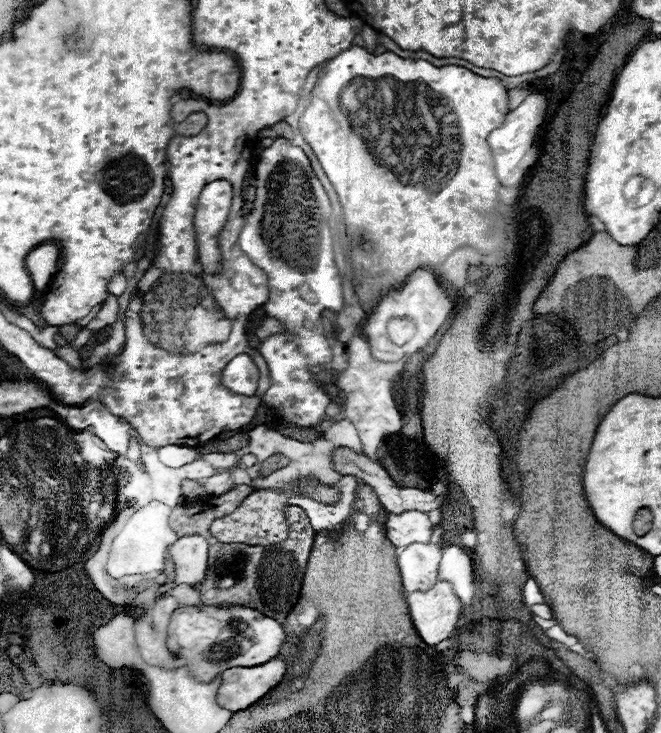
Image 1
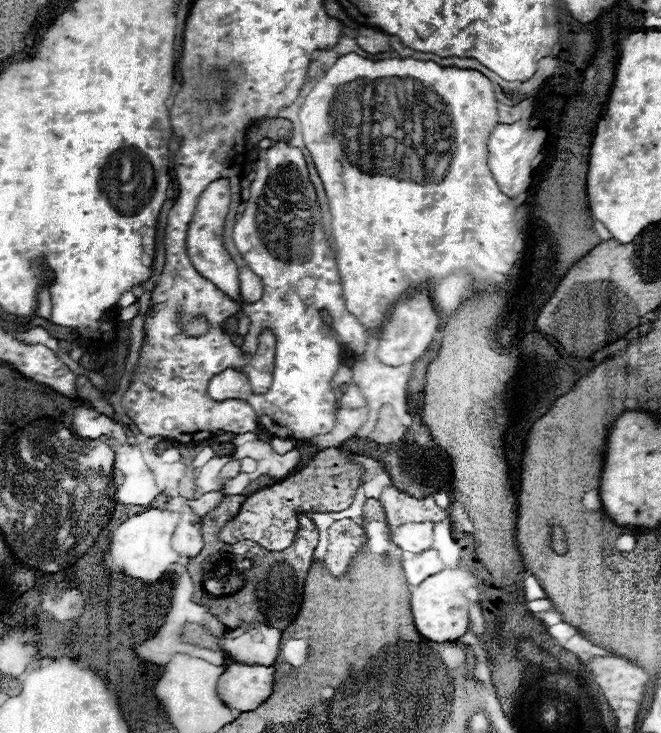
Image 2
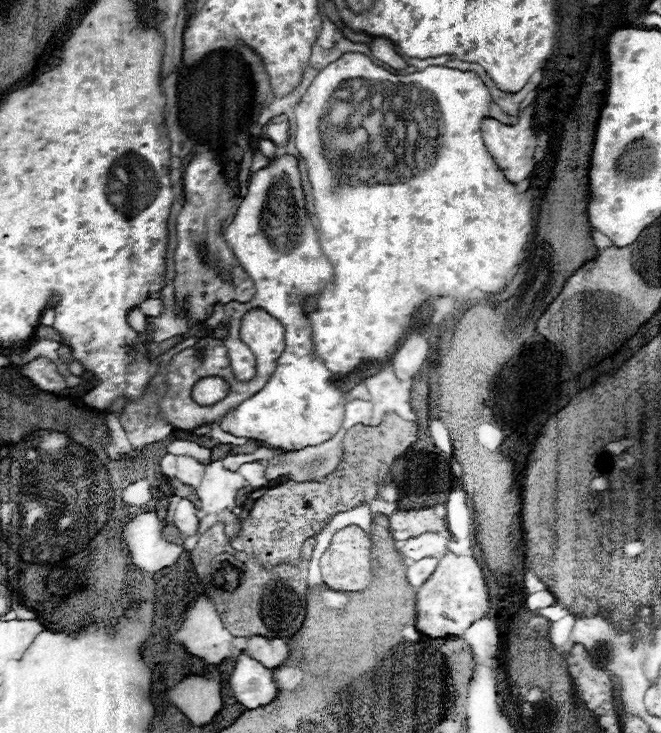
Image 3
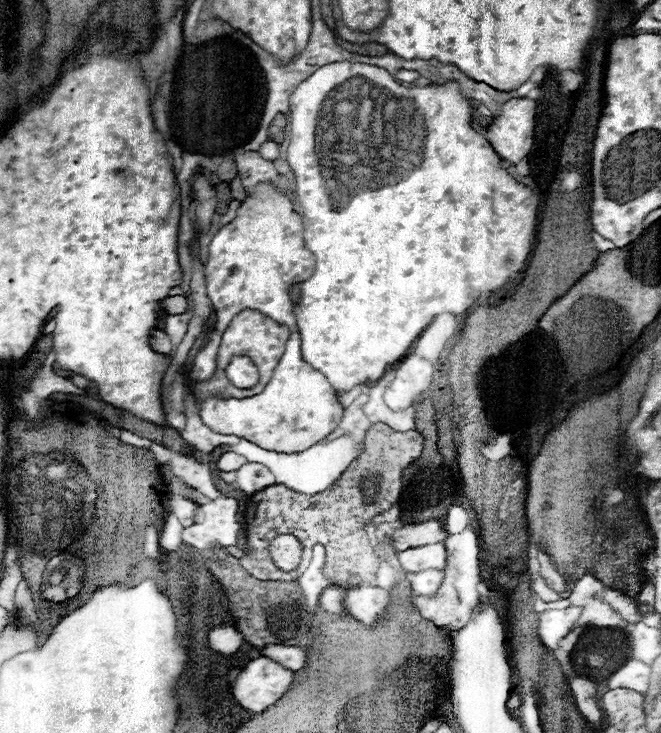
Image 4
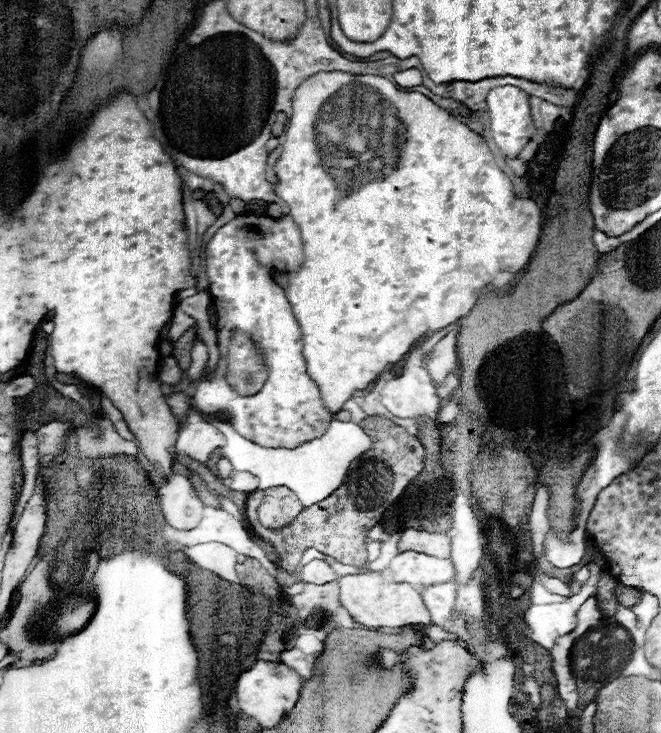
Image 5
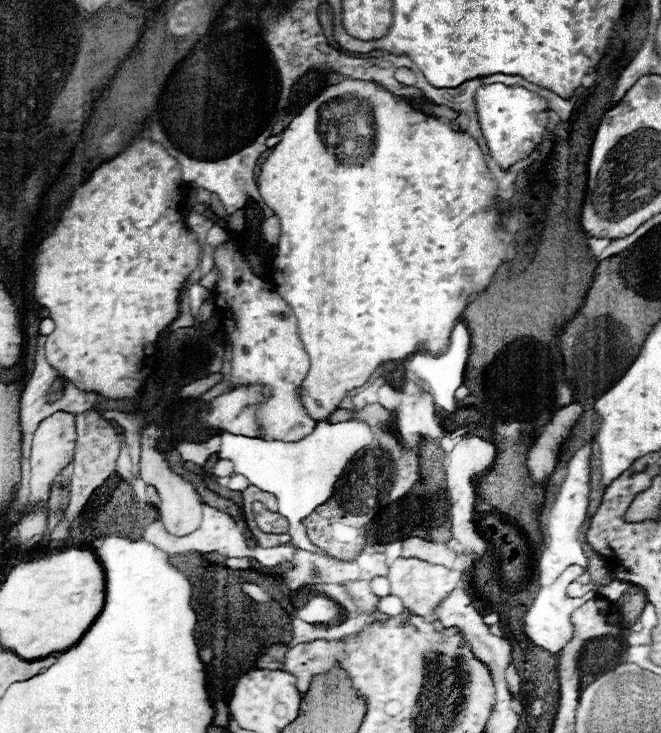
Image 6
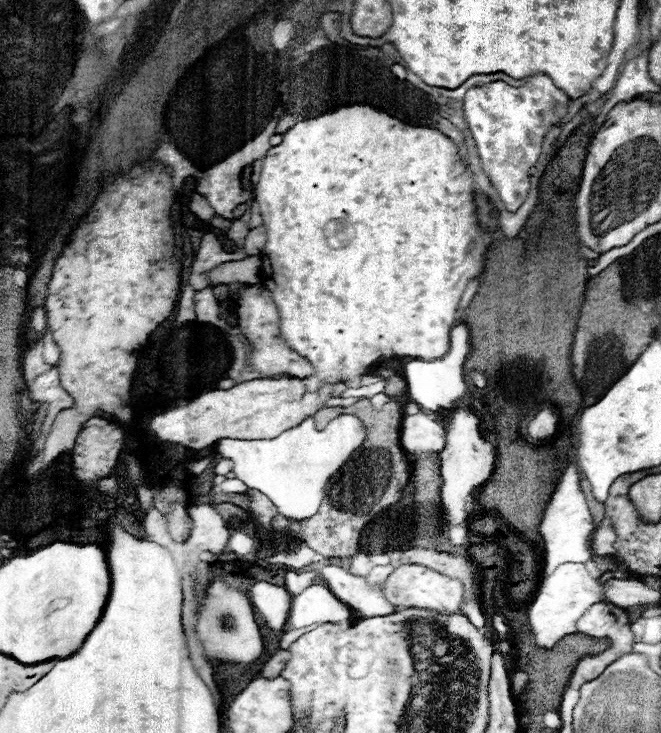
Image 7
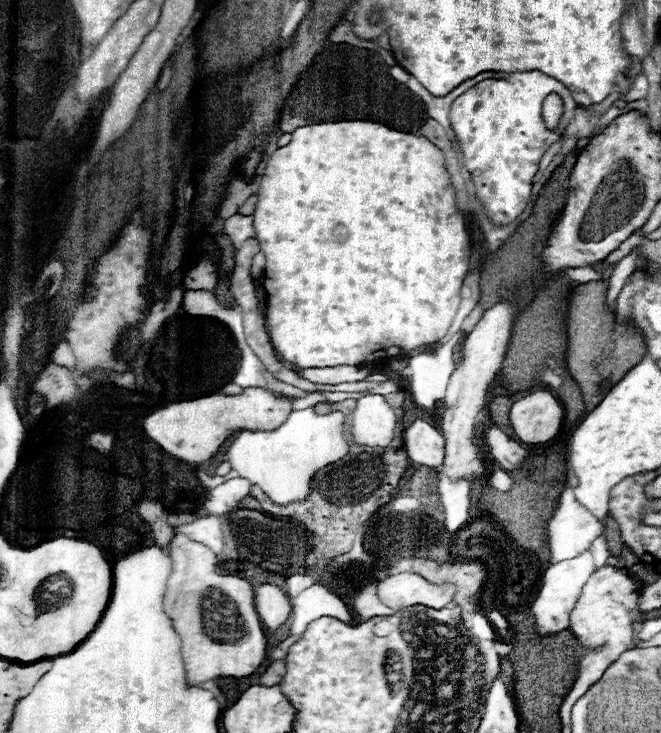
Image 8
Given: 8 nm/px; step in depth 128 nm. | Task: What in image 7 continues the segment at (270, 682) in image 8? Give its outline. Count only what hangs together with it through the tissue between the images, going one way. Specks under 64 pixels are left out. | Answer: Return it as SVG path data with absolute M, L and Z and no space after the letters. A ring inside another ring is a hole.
M278 650L262 668L262 676L264 678L276 678L282 674L286 662L290 660L290 652L288 650Z

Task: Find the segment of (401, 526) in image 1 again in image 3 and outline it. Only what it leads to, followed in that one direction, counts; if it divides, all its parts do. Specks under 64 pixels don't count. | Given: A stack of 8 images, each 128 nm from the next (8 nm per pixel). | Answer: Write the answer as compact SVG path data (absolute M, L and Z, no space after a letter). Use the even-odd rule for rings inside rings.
M424 534L418 538L406 540L406 542L398 544L398 550L404 558L410 558L410 560L420 560L420 558L432 556L434 554L434 534Z

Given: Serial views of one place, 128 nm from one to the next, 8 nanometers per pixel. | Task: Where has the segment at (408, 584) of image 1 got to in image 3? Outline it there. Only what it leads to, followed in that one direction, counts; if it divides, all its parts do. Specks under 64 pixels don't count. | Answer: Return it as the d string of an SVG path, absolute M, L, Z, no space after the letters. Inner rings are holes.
M424 558L424 560L414 562L414 564L408 568L408 582L410 582L414 588L420 588L420 586L432 576L432 572L436 570L436 566L438 566L438 560L436 560L436 558Z

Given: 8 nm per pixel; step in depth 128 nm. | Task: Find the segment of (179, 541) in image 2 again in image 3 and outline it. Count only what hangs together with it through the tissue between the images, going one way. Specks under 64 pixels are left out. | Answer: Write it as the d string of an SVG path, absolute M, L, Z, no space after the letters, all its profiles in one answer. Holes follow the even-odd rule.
M180 500L174 512L174 526L182 534L194 534L198 528L198 518L196 518L196 506L190 500Z

